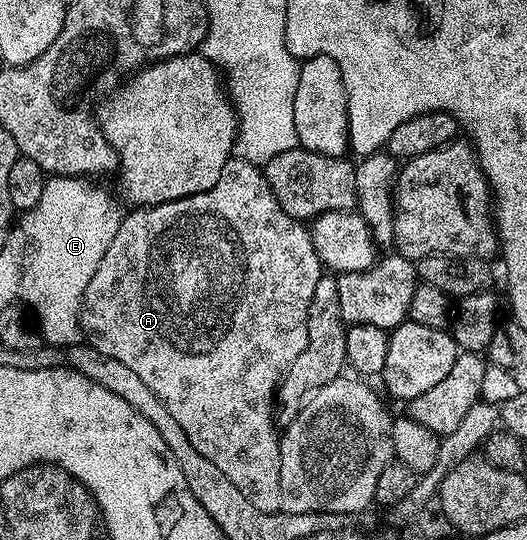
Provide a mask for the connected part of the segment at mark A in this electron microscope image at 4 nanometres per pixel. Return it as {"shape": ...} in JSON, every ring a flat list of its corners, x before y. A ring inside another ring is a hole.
{"shape":[[232,155,221,167,221,179,209,187,209,191,194,193,188,197,182,197,169,203,160,205,148,205,135,207,124,216,119,224,117,235,113,235,113,243,109,243,109,251,105,251,105,259,93,271,93,279,89,279,89,287,83,296,83,306,79,309,79,328,83,330,86,344,92,345,98,353,104,357,117,359,117,363,125,363,141,378,149,391,169,407,173,419,181,423,181,431,189,435,189,443,213,463,213,467,219,468,221,475,257,507,262,513,278,513,282,510,281,503,281,451,279,443,280,434,277,432,277,422,273,416,273,402,275,391,279,387,283,375,305,351,307,342,307,312,309,303,313,299,313,291,317,288,317,279,325,275,325,266,320,261,317,251,313,247,310,228,304,222,296,221,289,216,277,203,273,191,269,187,264,170,254,165,252,161,246,161]]}

